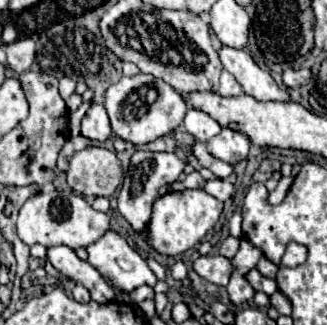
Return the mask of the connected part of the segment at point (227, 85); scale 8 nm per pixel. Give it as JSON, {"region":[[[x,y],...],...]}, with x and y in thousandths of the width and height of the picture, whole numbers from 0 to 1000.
{"region":[[[679,218],[667,286],[673,286],[679,298],[722,298],[722,292],[740,292],[746,280],[734,274],[734,255],[728,255],[697,218]]]}

